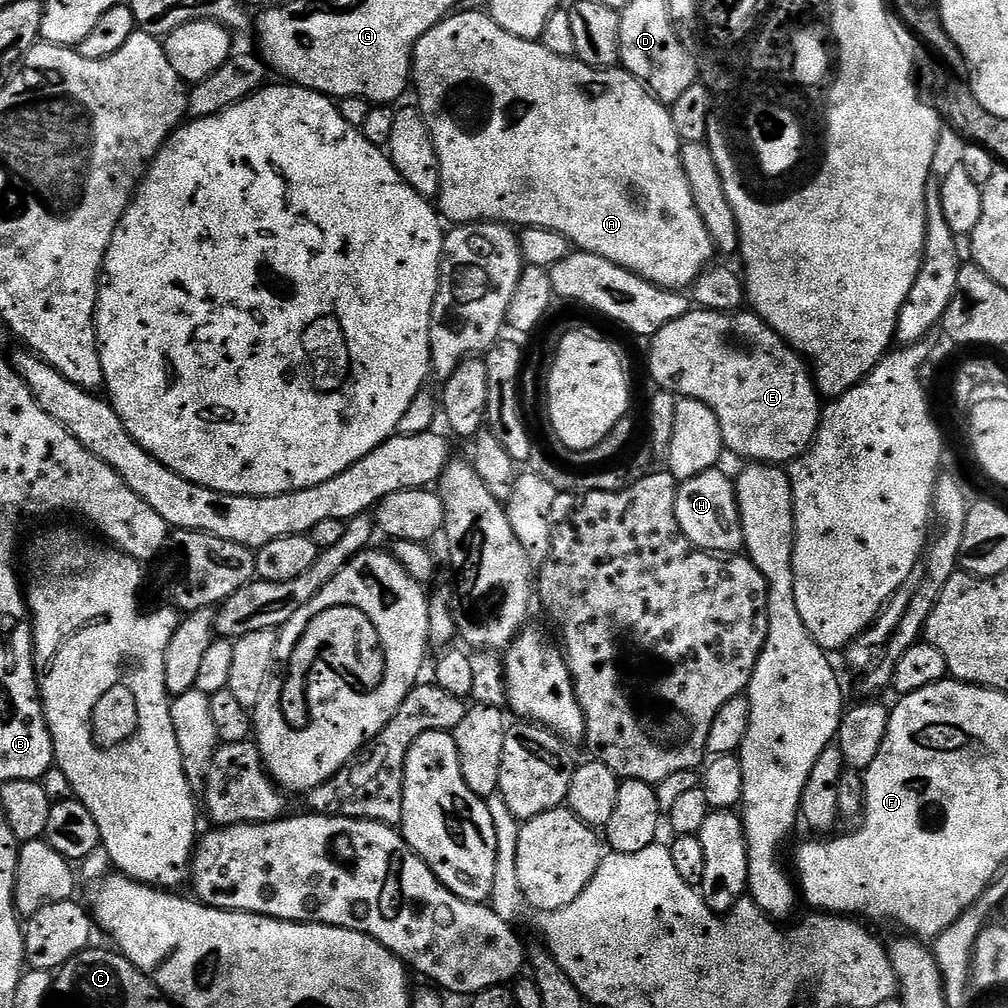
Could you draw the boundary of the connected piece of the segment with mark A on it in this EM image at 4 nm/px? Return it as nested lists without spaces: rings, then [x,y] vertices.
[[[460,10],[445,16],[416,43],[412,53],[411,79],[414,81],[414,92],[416,88],[416,96],[420,99],[419,110],[432,132],[432,141],[438,154],[440,163],[438,212],[445,221],[452,220],[453,225],[495,222],[509,226],[520,224],[519,226],[524,228],[554,230],[565,236],[569,245],[575,246],[579,251],[598,254],[638,274],[643,280],[649,280],[659,288],[691,289],[694,281],[713,263],[714,245],[702,222],[702,214],[698,214],[694,206],[690,182],[686,182],[686,174],[682,170],[680,161],[682,141],[672,121],[672,113],[645,88],[637,76],[630,75],[623,67],[591,68],[589,64],[583,64],[575,58],[550,54],[550,50],[546,50],[544,44],[535,40],[523,40],[502,30],[502,26],[498,26],[498,22],[494,22],[487,11]]]

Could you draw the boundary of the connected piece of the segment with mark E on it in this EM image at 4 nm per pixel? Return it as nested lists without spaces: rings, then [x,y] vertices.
[[[689,310],[685,316],[678,318],[674,322],[670,322],[666,326],[662,326],[662,330],[658,330],[656,335],[651,337],[650,343],[652,344],[648,348],[648,372],[652,375],[652,380],[657,385],[657,389],[663,390],[665,392],[672,393],[673,396],[677,398],[683,398],[686,400],[697,400],[702,402],[706,406],[710,406],[710,410],[714,410],[714,414],[718,418],[720,423],[720,429],[722,430],[722,438],[724,439],[724,447],[729,453],[733,452],[736,456],[745,456],[745,461],[748,462],[759,462],[761,464],[775,464],[777,466],[787,465],[789,462],[796,460],[798,457],[803,456],[807,452],[809,446],[811,446],[812,441],[816,438],[816,431],[820,428],[820,417],[822,415],[822,397],[817,389],[816,382],[814,379],[813,369],[810,367],[809,361],[805,357],[801,356],[799,352],[794,351],[790,345],[788,345],[787,340],[782,339],[774,329],[766,323],[762,317],[757,316],[755,312],[751,310],[741,310],[739,312],[705,312],[703,310]]]

